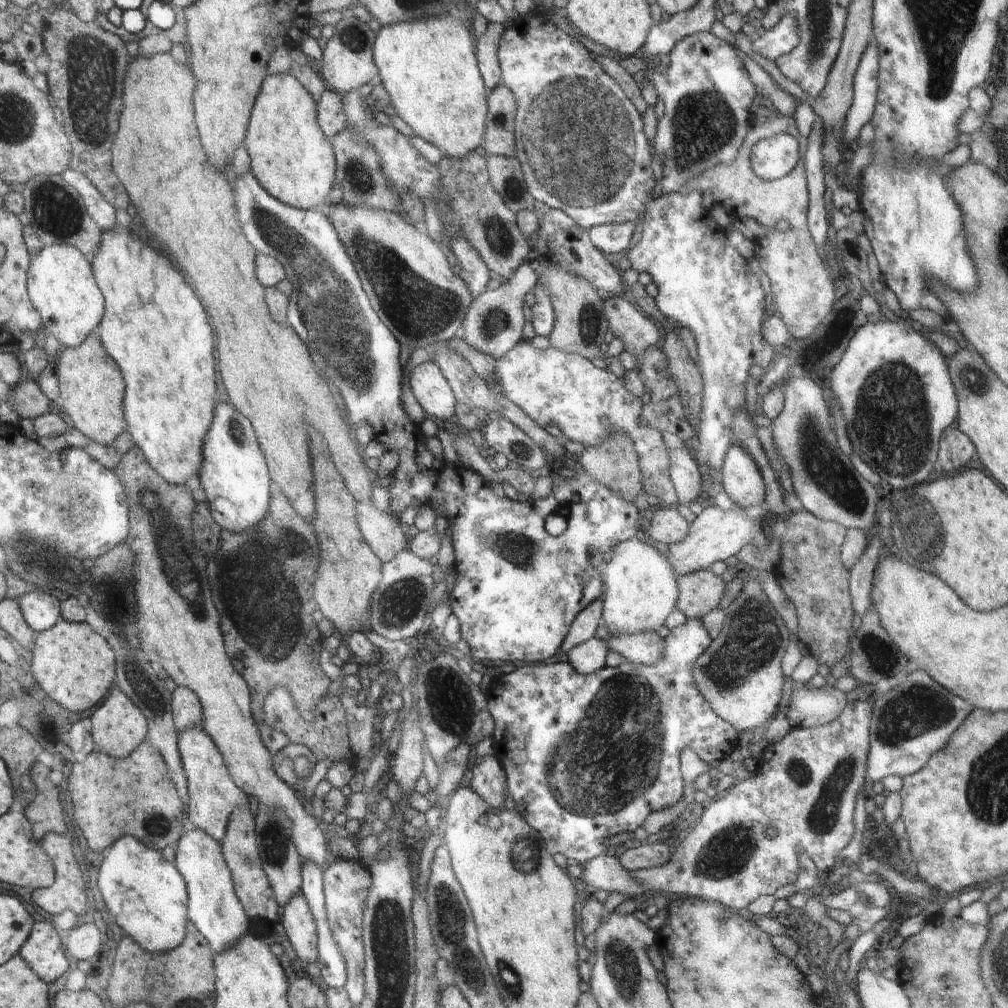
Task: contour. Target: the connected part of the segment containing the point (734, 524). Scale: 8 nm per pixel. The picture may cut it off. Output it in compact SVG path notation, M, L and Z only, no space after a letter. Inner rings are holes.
M704 502L704 510L696 516L696 520L690 524L689 537L684 542L665 547L670 558L670 564L674 566L674 572L678 575L686 575L694 570L706 570L718 562L735 556L746 544L758 540L762 531L762 519L753 518L744 508L734 504L730 510L720 508L720 504Z

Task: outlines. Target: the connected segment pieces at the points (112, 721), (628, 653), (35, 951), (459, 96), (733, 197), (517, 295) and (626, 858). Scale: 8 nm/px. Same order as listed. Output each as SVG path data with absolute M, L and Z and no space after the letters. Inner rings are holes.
M121 690L112 692L111 697L95 711L89 723L90 731L98 744L98 750L116 758L132 756L134 750L149 737L149 718L141 707Z
M600 625L595 638L604 640L609 651L617 652L626 658L626 661L635 664L652 665L662 660L665 640L656 631L612 634L605 625Z
M42 920L34 927L21 955L46 982L56 982L70 970L66 951L58 930L54 928L54 921Z
M454 15L382 25L374 45L374 58L380 70L379 81L389 94L396 114L420 136L437 146L446 157L464 158L482 142L485 136L486 87L480 76L474 46L466 22Z
M777 114L764 123L754 121L742 148L738 149L732 162L717 164L692 177L686 183L689 191L712 192L715 203L720 204L732 219L751 218L760 222L768 236L762 239L777 239L781 242L760 242L760 248L753 252L753 258L768 284L771 285L773 308L777 309L791 338L806 338L814 328L833 310L834 288L828 280L828 272L816 254L816 245L809 230L809 185L805 170L804 155L808 137L802 136L793 116ZM779 134L793 136L797 140L799 160L796 166L782 179L767 181L758 176L751 165L751 150L758 141Z
M532 260L520 266L514 277L508 280L508 284L499 286L495 290L485 290L472 298L468 316L462 326L464 334L461 338L466 344L496 359L508 355L520 341L526 338L526 306L530 306L526 298L530 298L530 294L534 295L534 289L540 285L541 266L539 260Z
M646 841L638 848L622 849L618 858L627 871L636 872L658 866L671 858L675 846L668 841Z

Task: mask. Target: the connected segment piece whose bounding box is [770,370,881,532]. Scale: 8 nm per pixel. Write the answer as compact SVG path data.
M802 370L786 379L782 390L785 407L770 425L775 448L788 466L794 495L817 518L836 522L845 529L858 528L869 532L878 520L880 498L873 484L856 472L850 460L844 464L846 454L838 447L832 419L824 402L824 390Z

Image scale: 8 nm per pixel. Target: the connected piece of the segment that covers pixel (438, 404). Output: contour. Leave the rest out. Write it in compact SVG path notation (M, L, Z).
M434 361L416 366L410 376L410 385L414 398L428 417L447 419L452 416L457 398L450 392L448 380Z

